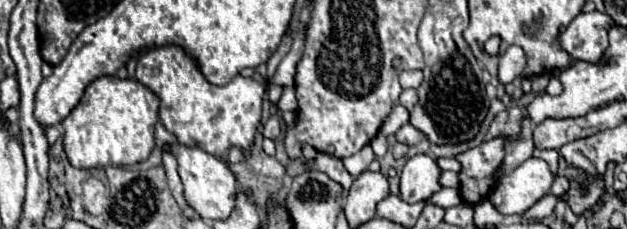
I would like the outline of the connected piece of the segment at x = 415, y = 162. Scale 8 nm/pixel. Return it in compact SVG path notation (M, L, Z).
M415 155L407 159L401 171L401 199L409 203L429 199L433 193L441 191L439 177L441 169L433 157Z

